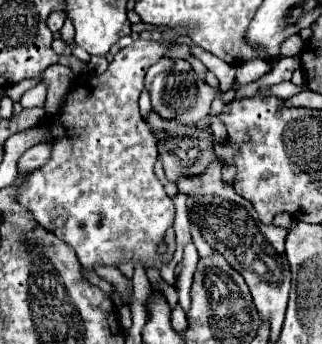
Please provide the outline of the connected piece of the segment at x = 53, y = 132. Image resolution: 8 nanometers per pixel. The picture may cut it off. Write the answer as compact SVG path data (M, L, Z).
M136 40L132 42L130 46L122 48L114 60L110 62L108 70L104 74L100 74L100 84L96 82L96 86L92 86L92 80L84 80L84 82L74 82L74 86L66 92L62 104L60 104L60 110L56 116L50 116L50 118L44 118L44 122L40 124L40 128L44 130L44 140L50 148L52 148L52 154L50 158L46 160L46 164L42 164L38 170L30 172L24 176L22 184L18 186L16 190L16 202L20 202L24 208L28 208L34 218L40 222L40 226L44 226L46 230L50 230L52 234L56 234L60 240L64 240L66 244L70 244L78 256L78 262L84 266L84 270L94 270L96 266L114 266L114 268L120 268L124 264L142 264L146 270L148 268L156 268L160 270L164 264L166 264L166 254L168 254L168 244L164 240L166 236L166 230L174 224L174 202L168 198L168 194L164 192L164 186L160 184L160 180L156 178L154 174L154 164L156 164L156 158L158 158L158 150L156 150L156 140L150 132L150 128L146 126L146 122L142 120L140 116L140 108L138 108L138 96L144 88L144 74L146 70L164 56L166 52L166 46L162 46L160 42L156 40Z

